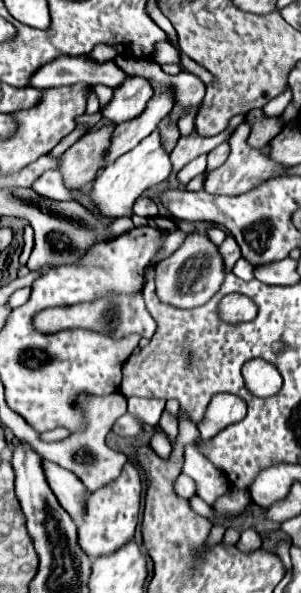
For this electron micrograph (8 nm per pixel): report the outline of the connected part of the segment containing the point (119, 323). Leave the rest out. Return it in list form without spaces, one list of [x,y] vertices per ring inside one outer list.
[[[136,292],[136,294],[106,294],[92,302],[76,304],[76,306],[72,306],[72,316],[36,316],[34,328],[42,334],[56,334],[62,330],[84,328],[84,330],[106,334],[110,338],[124,338],[130,334],[140,334],[144,338],[152,338],[156,324],[152,320],[150,312],[146,310],[142,292]]]

